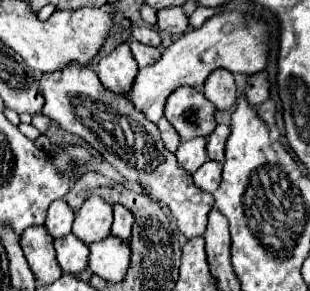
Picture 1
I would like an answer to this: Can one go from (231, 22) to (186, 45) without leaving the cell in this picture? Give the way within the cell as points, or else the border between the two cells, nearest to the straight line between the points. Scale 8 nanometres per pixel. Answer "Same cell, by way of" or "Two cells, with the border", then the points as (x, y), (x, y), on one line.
Same cell, by way of (214, 25)

